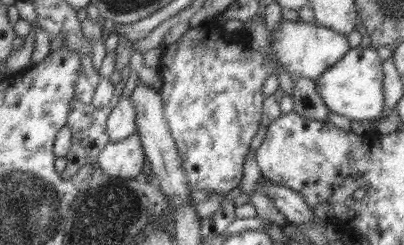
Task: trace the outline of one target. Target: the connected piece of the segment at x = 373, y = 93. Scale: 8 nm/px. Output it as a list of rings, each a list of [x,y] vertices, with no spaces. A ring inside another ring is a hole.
[[[361,45],[351,48],[337,63],[327,68],[315,81],[316,92],[334,114],[360,123],[378,120],[383,117],[384,93],[382,92],[383,61],[377,50],[363,48]]]

